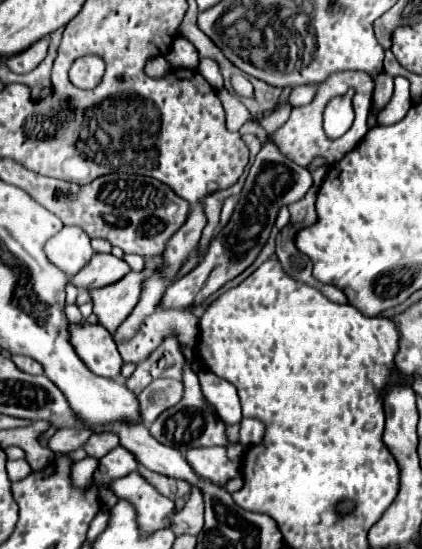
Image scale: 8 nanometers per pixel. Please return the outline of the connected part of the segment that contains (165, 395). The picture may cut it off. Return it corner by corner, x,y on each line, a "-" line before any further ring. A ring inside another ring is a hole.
159,378
151,382
137,398
141,402
143,426
149,428
161,412
175,406
177,400
183,398
183,382
173,378

